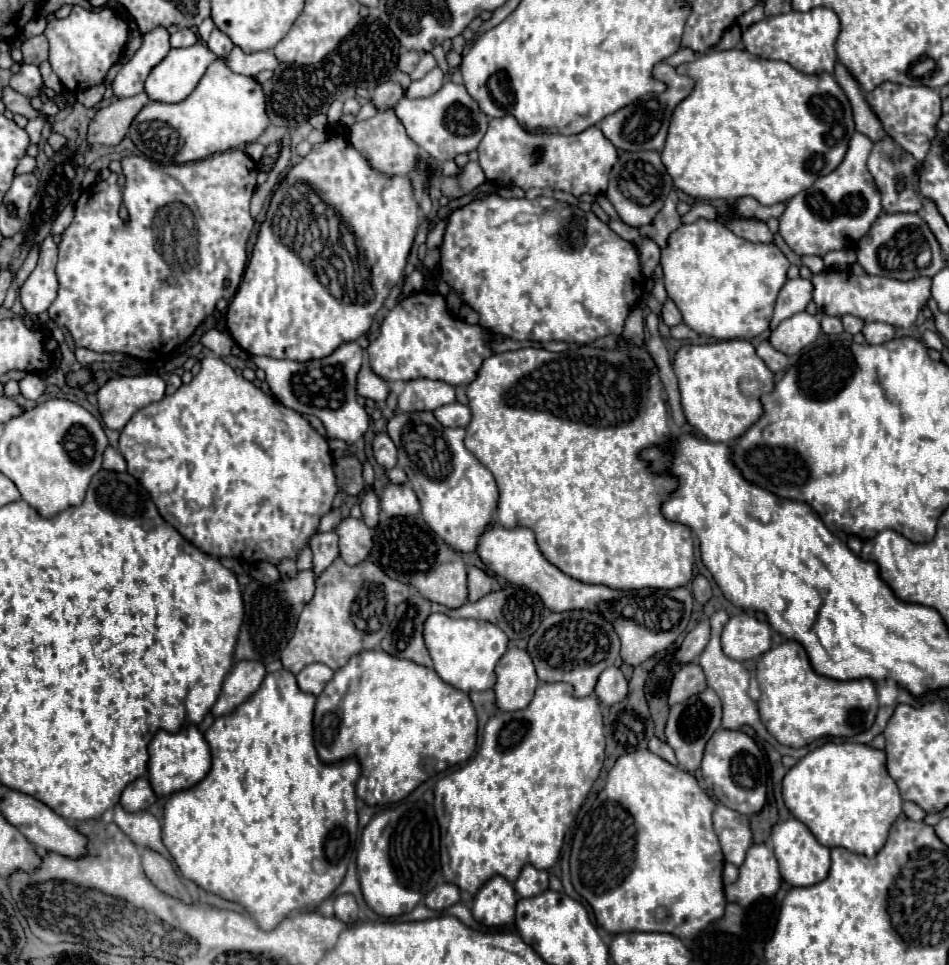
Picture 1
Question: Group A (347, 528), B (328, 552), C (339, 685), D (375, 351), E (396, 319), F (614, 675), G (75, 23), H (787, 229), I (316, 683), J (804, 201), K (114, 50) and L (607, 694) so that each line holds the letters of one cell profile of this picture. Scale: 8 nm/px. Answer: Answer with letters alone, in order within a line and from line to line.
A
B
C
D E
F L
G K
H J
I

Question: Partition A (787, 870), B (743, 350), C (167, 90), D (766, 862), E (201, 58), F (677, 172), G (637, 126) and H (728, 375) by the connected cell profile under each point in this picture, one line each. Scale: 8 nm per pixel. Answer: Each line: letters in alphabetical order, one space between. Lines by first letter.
A
B H
C E
D
F
G

